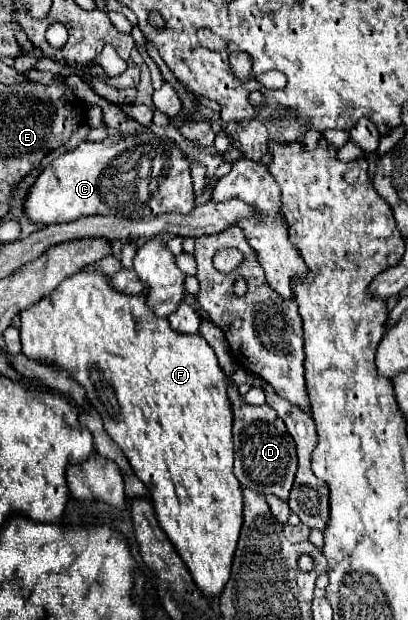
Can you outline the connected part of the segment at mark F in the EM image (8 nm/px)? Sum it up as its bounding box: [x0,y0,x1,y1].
[20,272,266,600]

